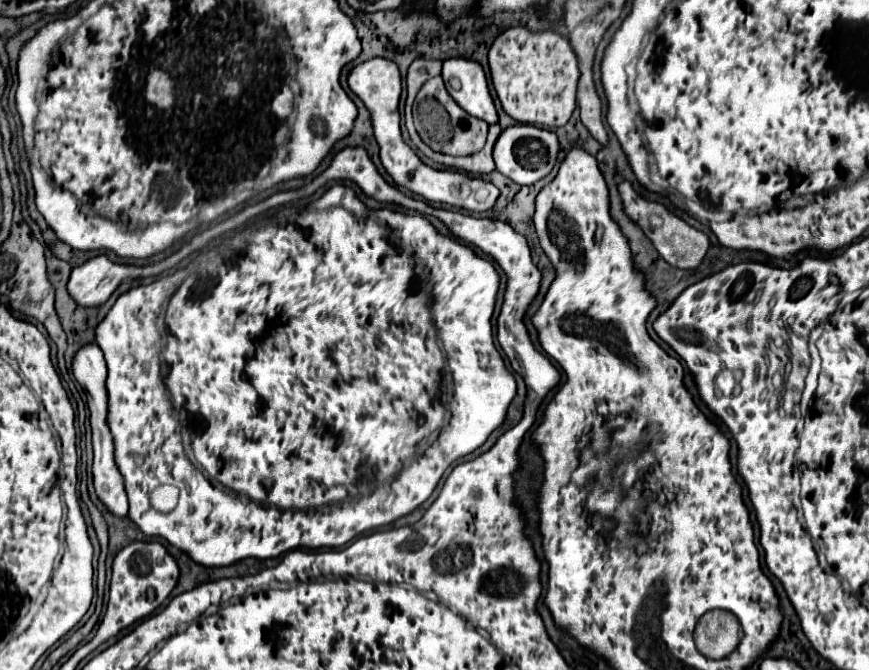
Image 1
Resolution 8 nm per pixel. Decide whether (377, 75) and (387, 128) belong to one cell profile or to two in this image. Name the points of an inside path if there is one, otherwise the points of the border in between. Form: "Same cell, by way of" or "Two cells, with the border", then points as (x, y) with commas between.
Same cell, by way of (379, 102)

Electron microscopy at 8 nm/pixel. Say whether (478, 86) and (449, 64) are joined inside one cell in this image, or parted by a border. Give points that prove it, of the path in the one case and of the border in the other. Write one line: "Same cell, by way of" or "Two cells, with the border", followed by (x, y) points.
Same cell, by way of (479, 74)

